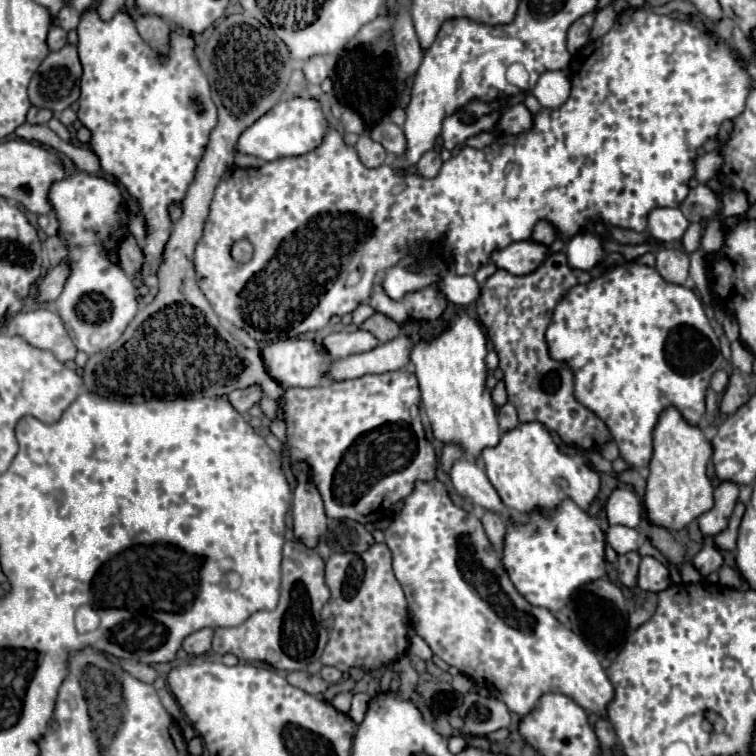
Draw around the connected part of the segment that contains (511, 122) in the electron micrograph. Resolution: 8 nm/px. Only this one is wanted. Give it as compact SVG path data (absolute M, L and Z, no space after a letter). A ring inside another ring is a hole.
M522 102L510 104L496 126L496 130L502 130L506 134L520 134L530 128L532 128L532 114Z

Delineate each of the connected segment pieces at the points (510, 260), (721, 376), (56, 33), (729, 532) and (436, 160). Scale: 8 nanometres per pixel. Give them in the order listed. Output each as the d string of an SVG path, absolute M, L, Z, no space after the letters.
M532 240L514 242L508 248L496 250L492 254L494 264L514 276L524 276L534 272L544 262L544 258L548 258L548 246L540 246L540 242Z
M718 370L716 374L712 374L710 386L712 386L712 390L714 390L714 392L724 392L726 384L728 384L728 374L726 374L724 370Z
M52 26L52 28L50 28L50 34L48 34L48 46L50 46L52 52L66 46L66 32L64 32L60 26Z
M738 500L734 512L732 512L732 518L730 518L730 524L724 532L720 532L714 542L718 548L724 548L724 550L734 550L736 546L736 536L738 536L738 526L740 526L740 520L744 516L744 504Z
M434 150L426 152L426 154L420 158L420 162L416 164L418 174L424 176L424 178L434 178L434 176L438 174L440 166L442 166L442 158L440 158L440 154L434 152Z

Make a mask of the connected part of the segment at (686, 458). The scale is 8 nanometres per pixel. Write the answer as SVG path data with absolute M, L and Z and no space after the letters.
M676 408L664 410L654 428L654 456L650 460L650 476L644 494L646 514L652 524L678 532L714 506L712 484L706 476L710 456L712 446L706 442L702 430L690 426Z

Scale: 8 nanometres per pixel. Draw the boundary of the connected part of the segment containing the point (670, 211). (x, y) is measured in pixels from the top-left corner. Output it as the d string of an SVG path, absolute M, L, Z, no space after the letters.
M656 208L648 214L648 232L654 240L662 244L676 242L684 236L688 220L678 208Z

